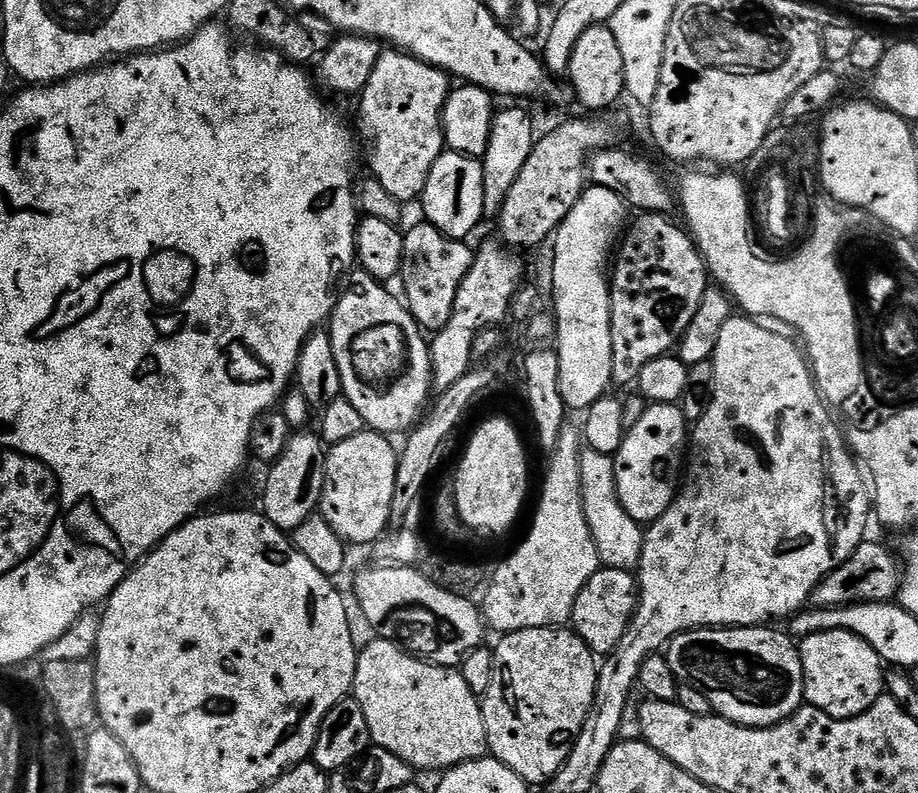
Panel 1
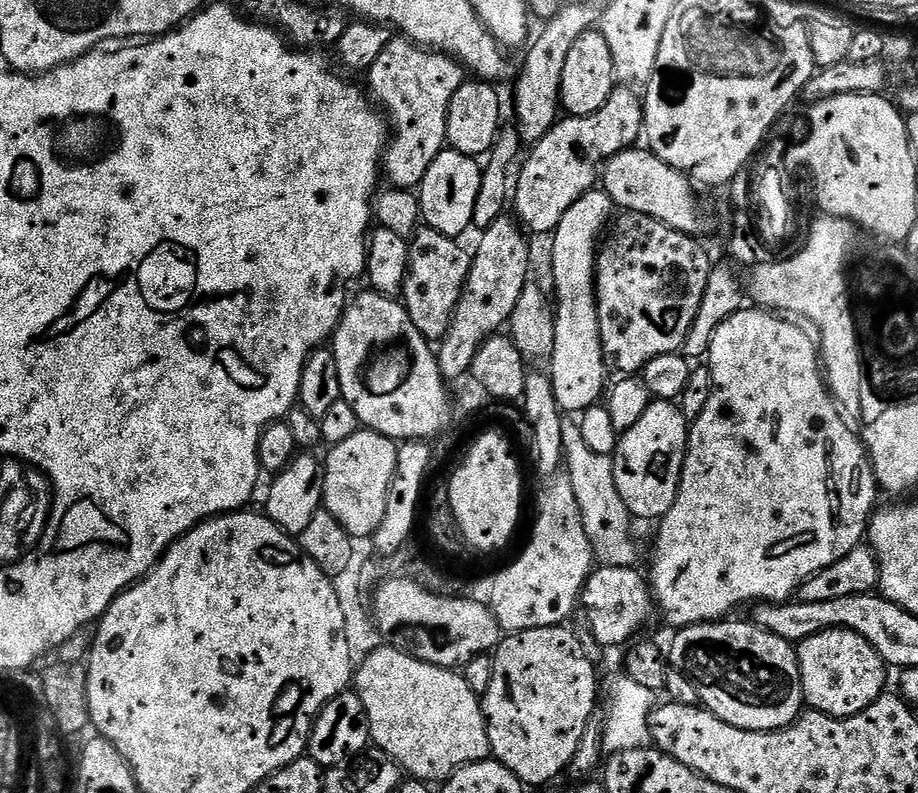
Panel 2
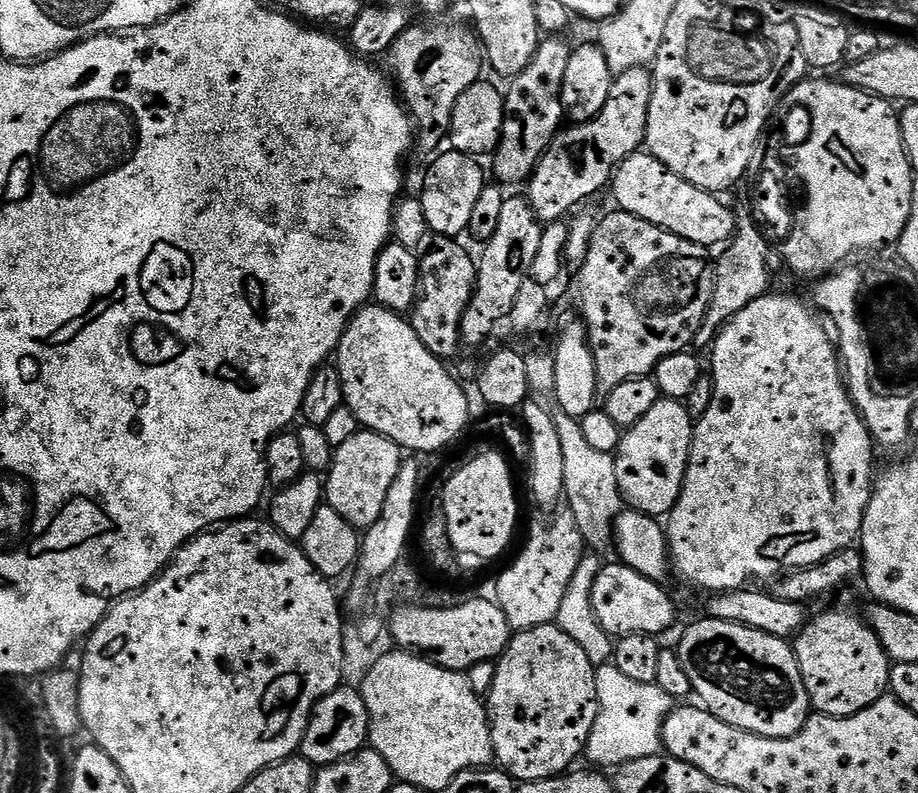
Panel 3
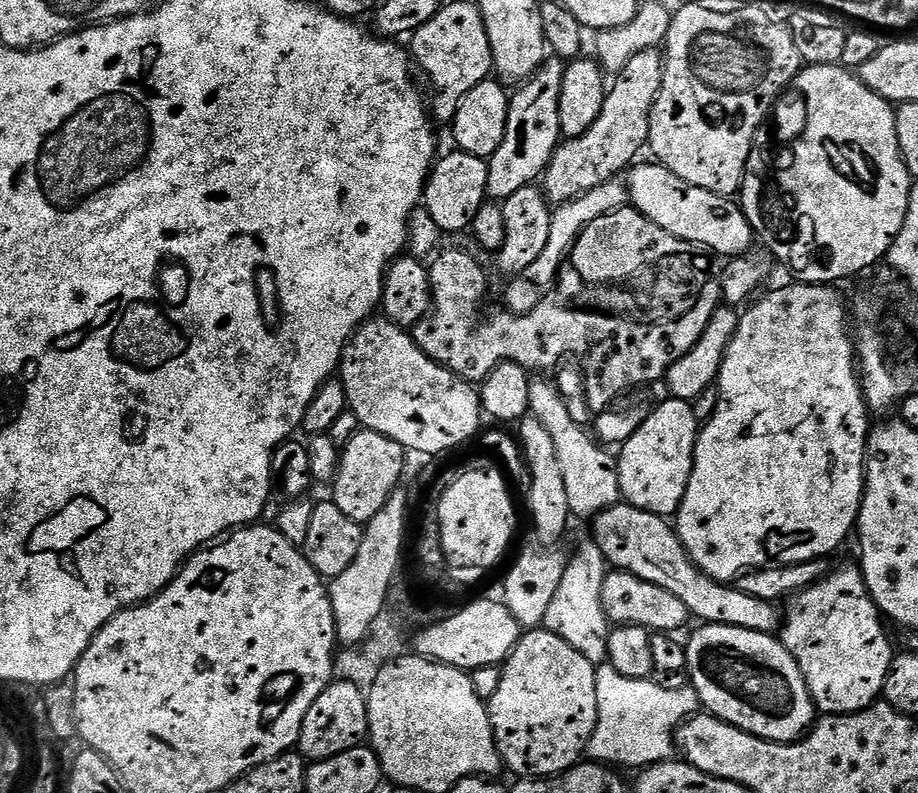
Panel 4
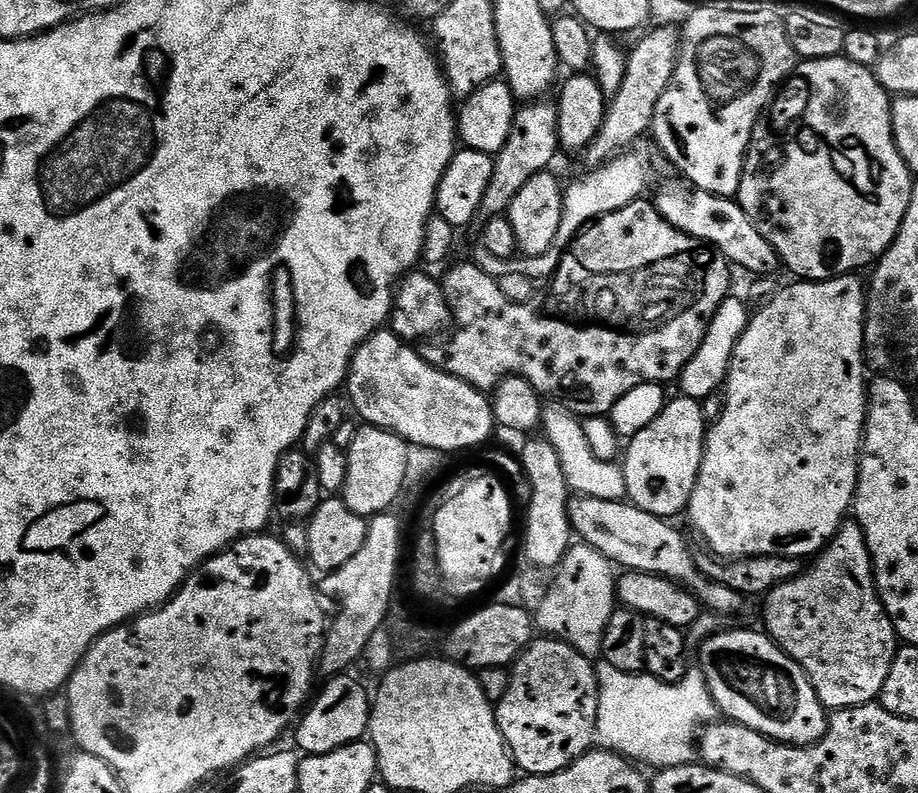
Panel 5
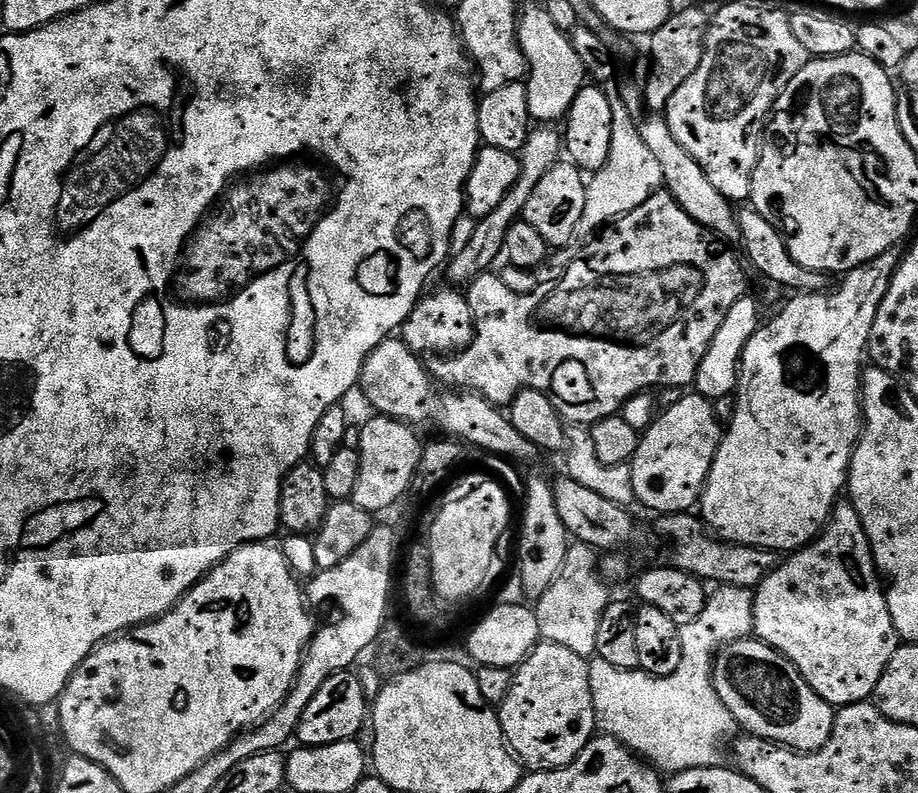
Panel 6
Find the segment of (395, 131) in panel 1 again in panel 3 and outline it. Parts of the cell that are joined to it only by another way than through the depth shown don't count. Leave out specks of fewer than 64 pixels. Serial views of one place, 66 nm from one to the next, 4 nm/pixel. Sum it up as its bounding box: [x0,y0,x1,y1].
[386,24,486,153]

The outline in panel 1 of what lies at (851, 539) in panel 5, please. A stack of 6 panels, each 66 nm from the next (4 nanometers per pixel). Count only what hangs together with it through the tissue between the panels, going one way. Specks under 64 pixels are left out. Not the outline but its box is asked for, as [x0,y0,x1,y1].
[798,630,886,720]

